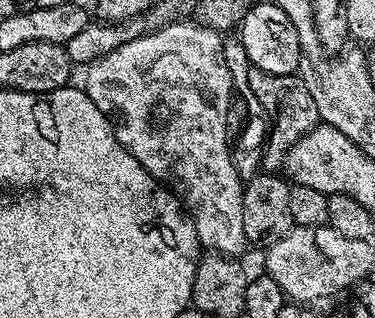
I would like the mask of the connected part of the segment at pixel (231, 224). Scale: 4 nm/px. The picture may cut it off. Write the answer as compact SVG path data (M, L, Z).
M181 19L176 21L175 24L167 25L162 29L154 30L153 33L146 34L144 37L136 38L133 42L123 43L116 50L102 55L96 61L92 62L92 64L89 64L83 71L85 71L84 82L82 82L84 92L87 93L89 99L100 110L114 118L116 137L122 143L122 147L126 147L126 151L130 151L130 155L134 155L134 159L138 159L138 163L142 163L144 170L155 181L168 186L184 202L184 207L188 210L188 215L191 217L196 228L196 234L198 235L201 246L216 255L223 255L233 259L239 258L241 256L239 253L243 249L247 250L249 248L248 240L246 239L246 230L242 228L244 181L236 173L236 168L232 162L230 137L228 141L228 104L231 103L232 97L234 101L234 90L232 88L232 76L226 67L224 41L221 34L215 29L208 29L204 25L193 23L191 20Z

